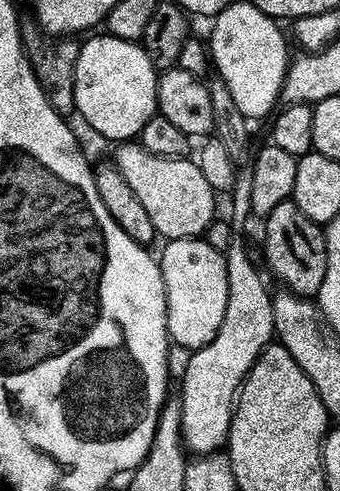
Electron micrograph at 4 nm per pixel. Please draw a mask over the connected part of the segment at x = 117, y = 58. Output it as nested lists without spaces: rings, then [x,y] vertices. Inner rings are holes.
[[[101,33],[83,40],[74,73],[75,114],[81,115],[104,139],[132,141],[157,114],[156,80],[158,70],[140,43],[122,41]]]

